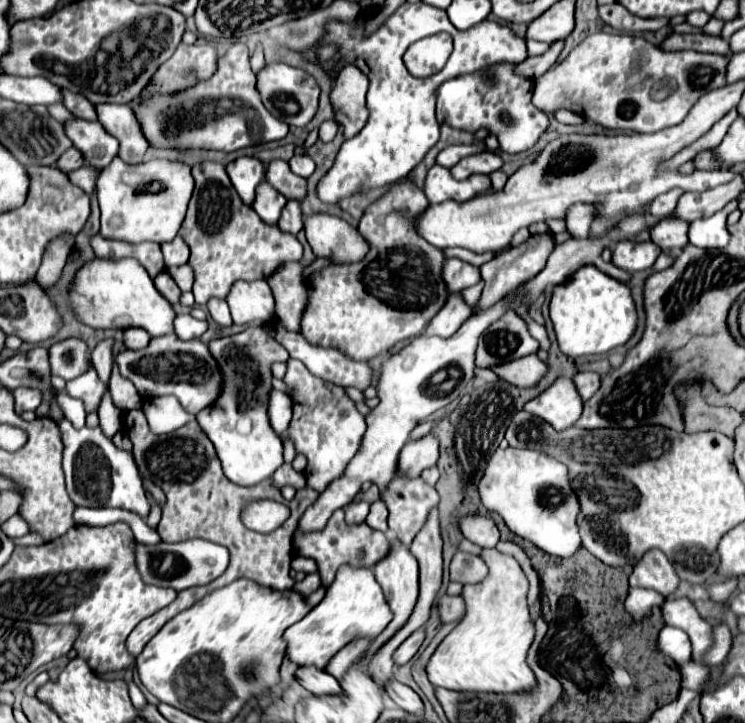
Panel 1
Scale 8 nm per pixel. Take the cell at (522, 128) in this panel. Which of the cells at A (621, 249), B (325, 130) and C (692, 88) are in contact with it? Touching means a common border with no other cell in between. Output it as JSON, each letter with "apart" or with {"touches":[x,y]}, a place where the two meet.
{"A":"apart","B":"apart","C":{"touches":[533,102]}}

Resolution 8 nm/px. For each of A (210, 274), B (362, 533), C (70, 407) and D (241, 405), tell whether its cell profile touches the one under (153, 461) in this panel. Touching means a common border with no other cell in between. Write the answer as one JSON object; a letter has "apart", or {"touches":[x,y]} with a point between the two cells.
{"A":"apart","B":{"touches":[292,543]},"C":"apart","D":{"touches":[220,461]}}

